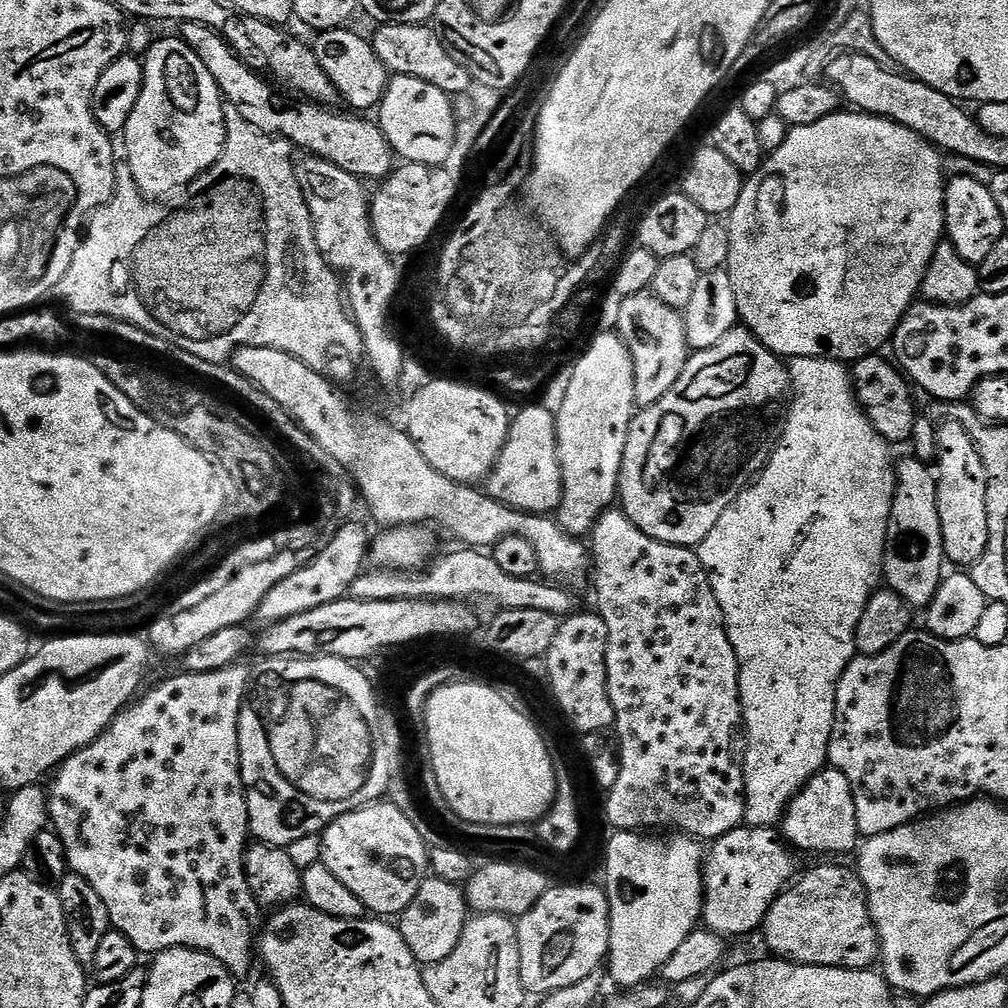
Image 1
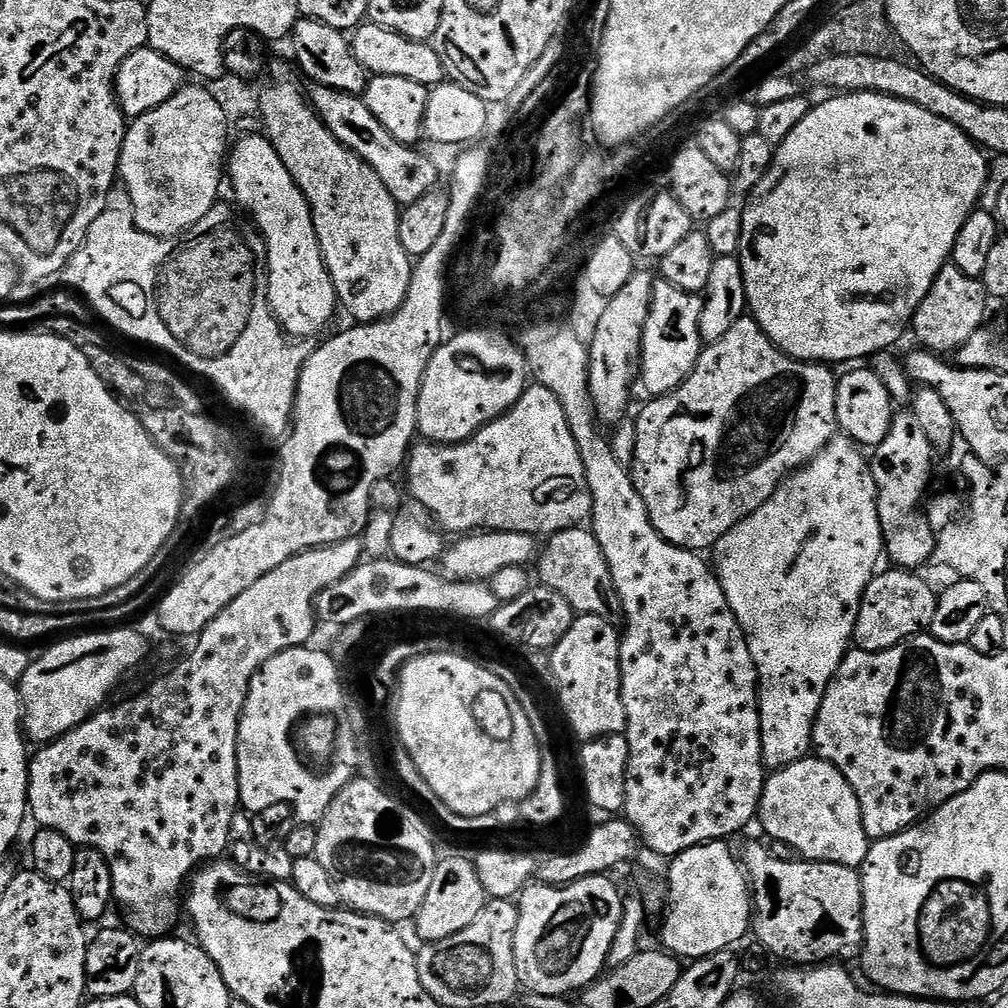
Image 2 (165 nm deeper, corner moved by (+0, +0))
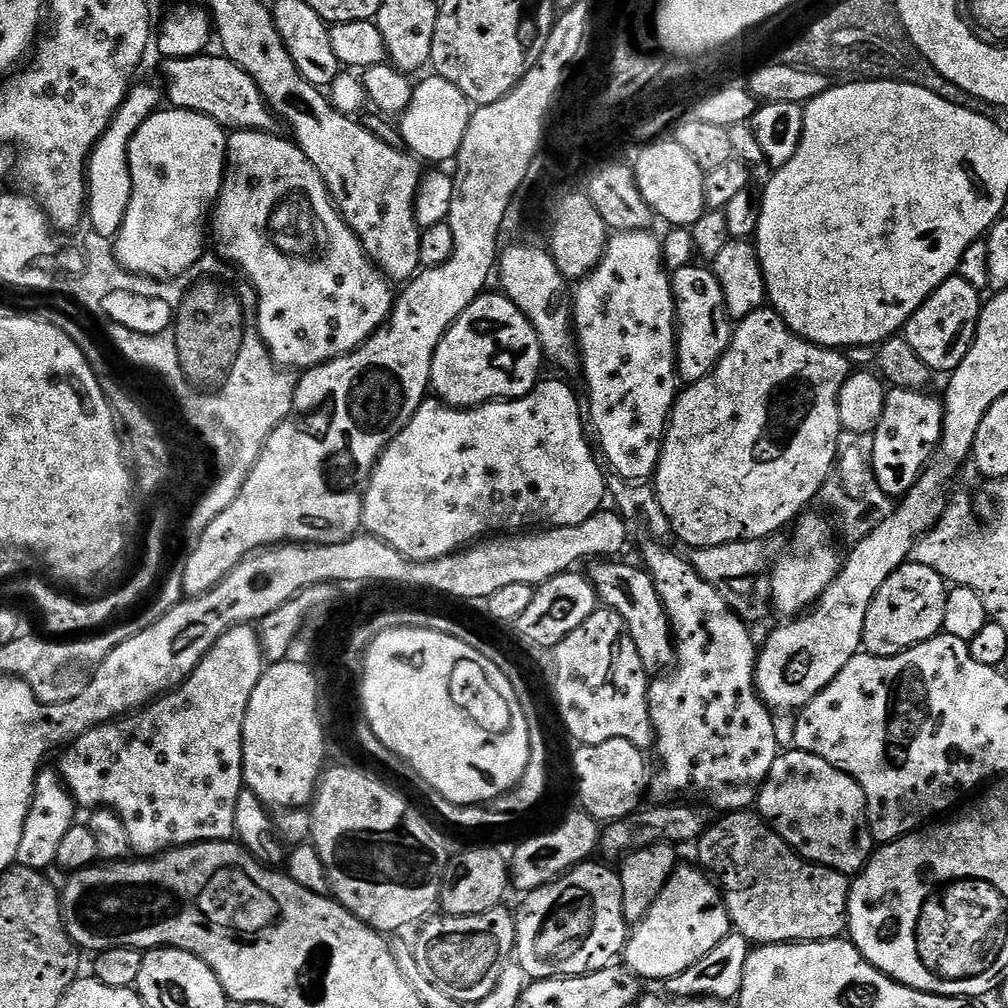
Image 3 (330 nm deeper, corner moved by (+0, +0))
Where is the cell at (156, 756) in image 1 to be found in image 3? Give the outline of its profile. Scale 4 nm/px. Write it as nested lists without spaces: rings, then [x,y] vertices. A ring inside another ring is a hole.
[[[252,624],[234,625],[229,632],[222,634],[222,638],[218,638],[218,642],[204,655],[200,665],[184,679],[183,684],[173,688],[171,692],[164,693],[135,714],[88,729],[86,734],[82,734],[63,749],[64,757],[60,760],[58,771],[64,780],[64,785],[71,792],[72,799],[80,806],[92,804],[91,806],[113,808],[118,818],[122,818],[122,826],[126,828],[132,852],[140,858],[158,856],[162,852],[171,852],[173,848],[184,848],[188,844],[211,845],[213,842],[231,841],[236,835],[238,794],[244,788],[244,719],[246,710],[250,706],[250,698],[258,686],[265,667],[266,661],[264,653],[260,651],[260,637],[257,629]]]

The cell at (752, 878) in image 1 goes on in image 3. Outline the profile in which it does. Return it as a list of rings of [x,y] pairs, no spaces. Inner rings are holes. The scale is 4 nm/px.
[[[677,866],[662,894],[658,894],[658,902],[631,929],[622,960],[641,981],[666,982],[682,974],[682,970],[690,970],[698,958],[706,958],[714,946],[733,932],[717,881],[699,867]]]

